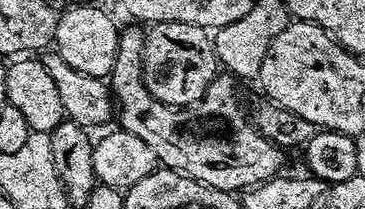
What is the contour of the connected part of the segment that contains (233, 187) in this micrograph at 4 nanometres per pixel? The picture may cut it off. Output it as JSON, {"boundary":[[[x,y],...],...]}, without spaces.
{"boundary":[[[135,28],[129,29],[128,32],[126,29],[120,35],[117,58],[109,77],[109,87],[117,105],[117,120],[119,116],[118,127],[122,131],[137,134],[141,142],[146,142],[162,167],[184,172],[189,178],[197,178],[222,192],[238,193],[242,189],[252,188],[255,184],[263,184],[284,171],[284,153],[278,145],[258,131],[250,115],[247,117],[243,100],[239,97],[239,88],[235,85],[235,76],[216,75],[205,95],[197,103],[187,104],[184,108],[153,98],[143,81],[143,37],[144,33]]]}

